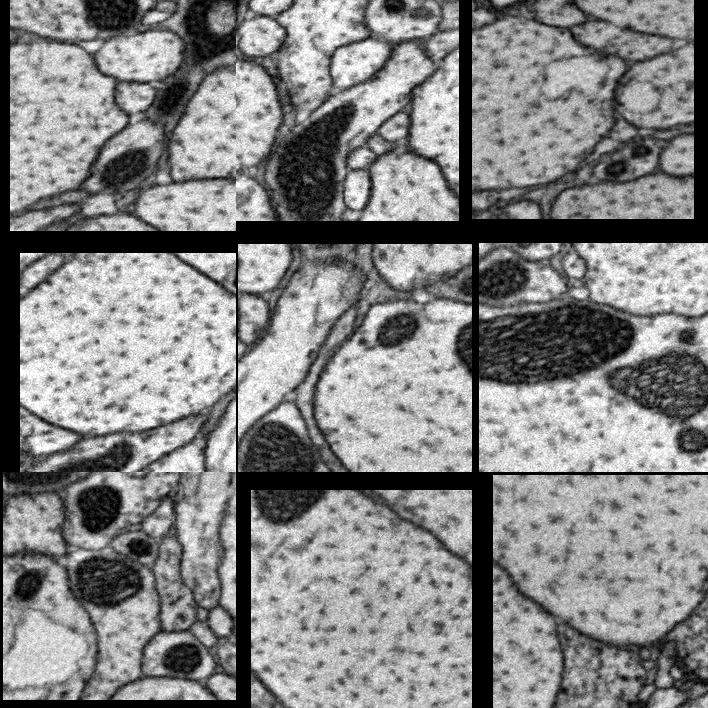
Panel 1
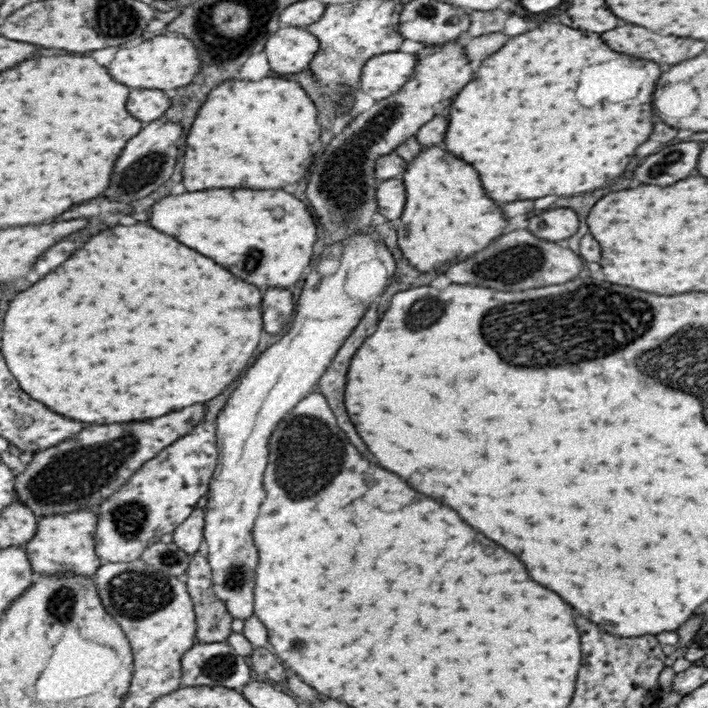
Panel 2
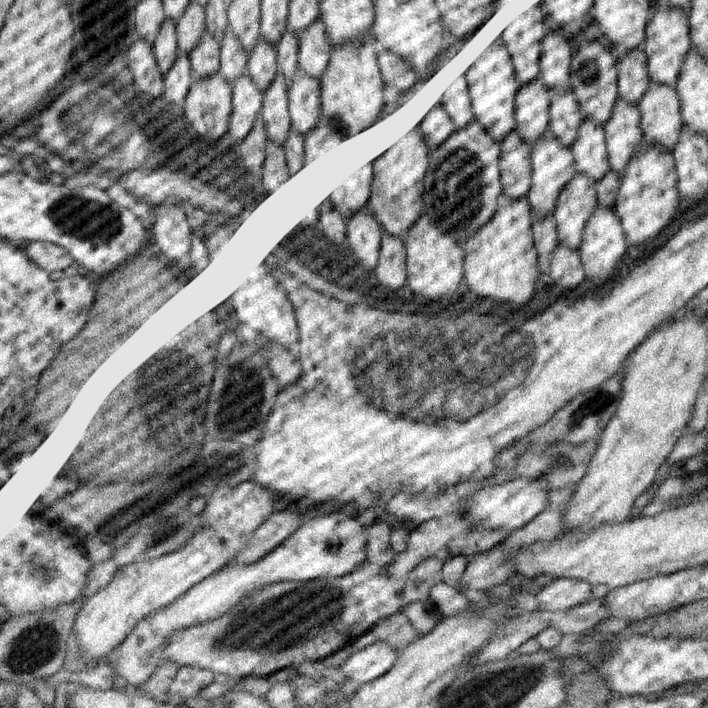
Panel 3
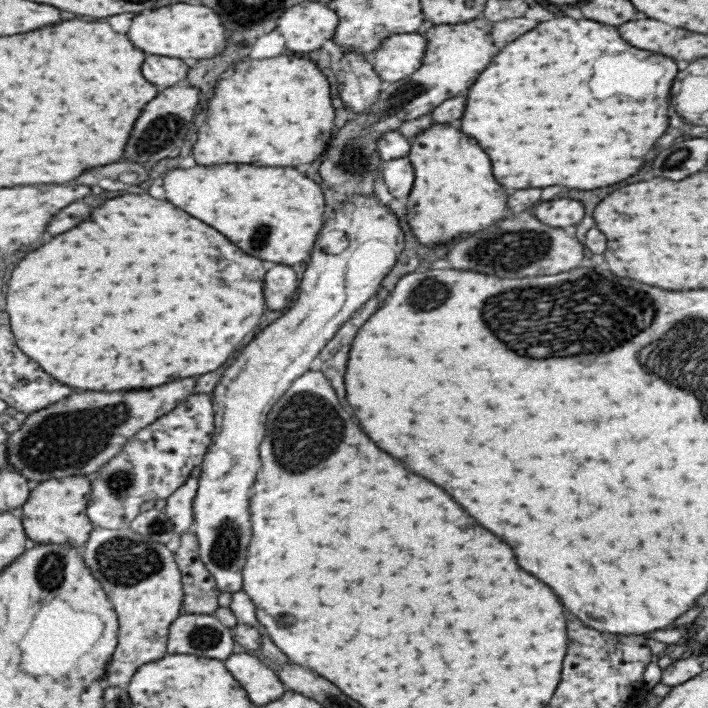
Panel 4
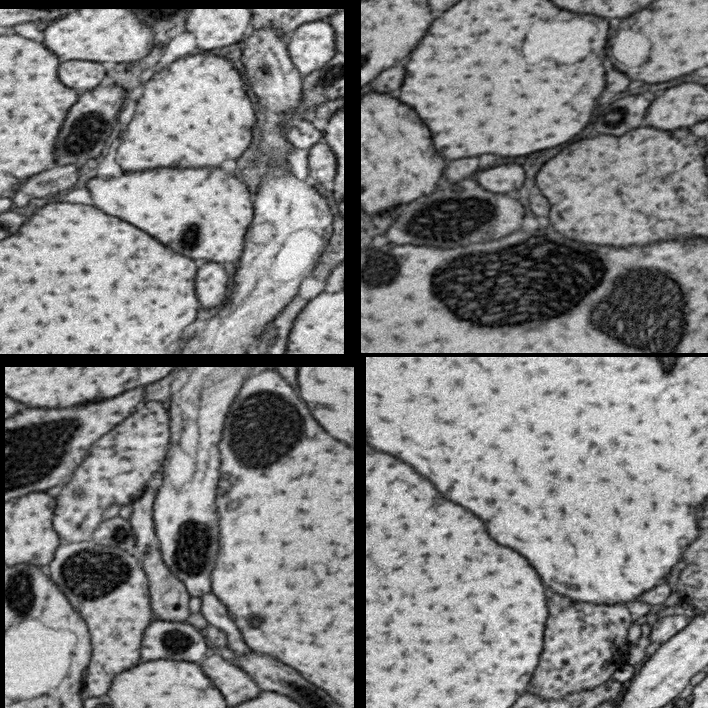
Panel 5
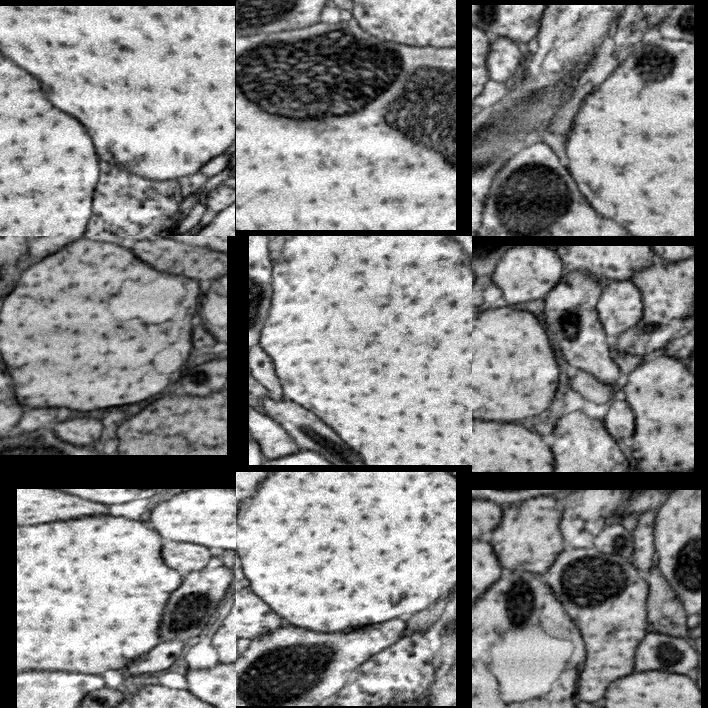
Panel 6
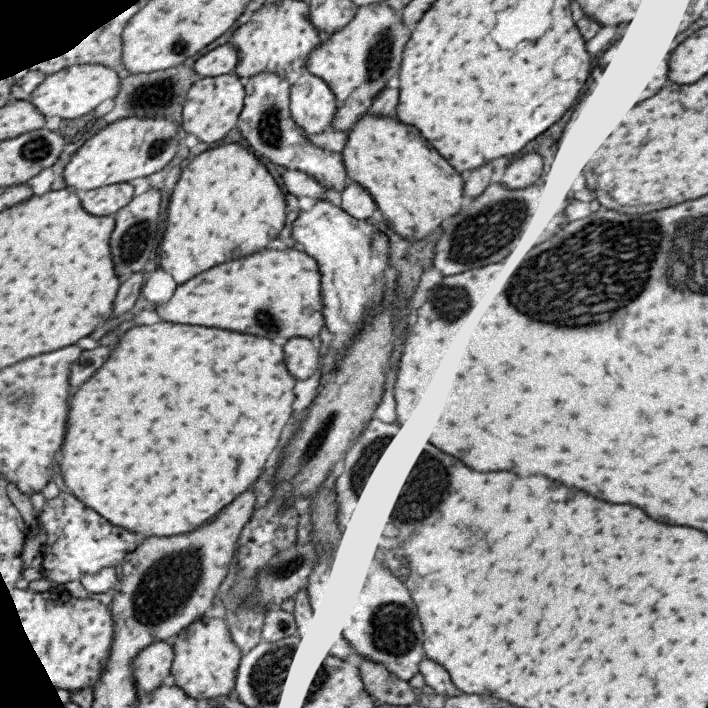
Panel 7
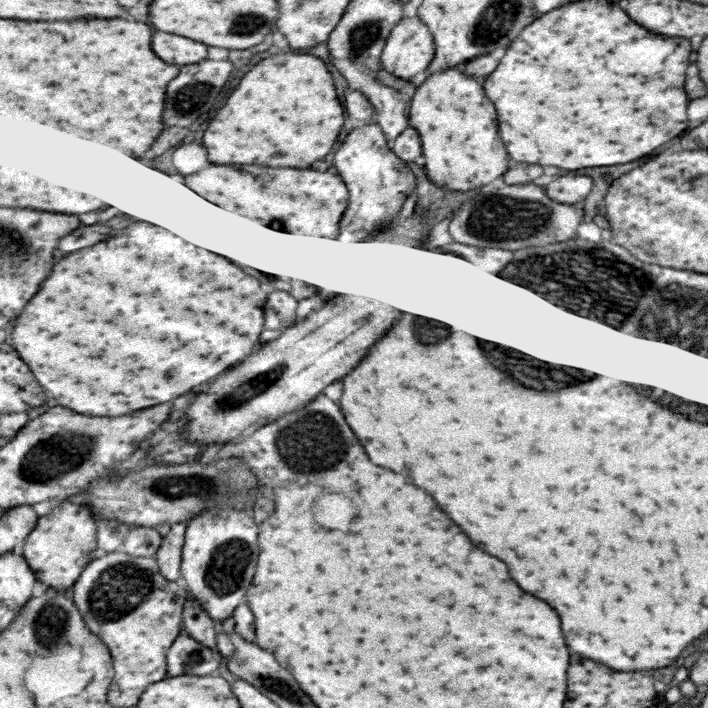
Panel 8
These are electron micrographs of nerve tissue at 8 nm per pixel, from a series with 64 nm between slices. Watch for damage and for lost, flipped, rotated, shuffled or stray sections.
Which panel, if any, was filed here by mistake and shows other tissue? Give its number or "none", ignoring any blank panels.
3

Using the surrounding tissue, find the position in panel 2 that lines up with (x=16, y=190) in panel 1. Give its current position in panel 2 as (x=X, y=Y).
(x=29, y=201)

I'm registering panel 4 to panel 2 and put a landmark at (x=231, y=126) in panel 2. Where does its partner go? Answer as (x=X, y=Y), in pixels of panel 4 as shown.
(x=244, y=98)

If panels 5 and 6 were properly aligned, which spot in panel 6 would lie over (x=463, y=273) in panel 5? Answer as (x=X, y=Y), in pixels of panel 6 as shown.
(x=263, y=62)

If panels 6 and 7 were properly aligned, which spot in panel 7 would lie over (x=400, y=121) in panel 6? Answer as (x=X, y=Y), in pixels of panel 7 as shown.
(x=686, y=280)

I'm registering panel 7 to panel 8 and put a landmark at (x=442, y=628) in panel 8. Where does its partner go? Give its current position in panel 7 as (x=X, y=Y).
(x=604, y=588)

